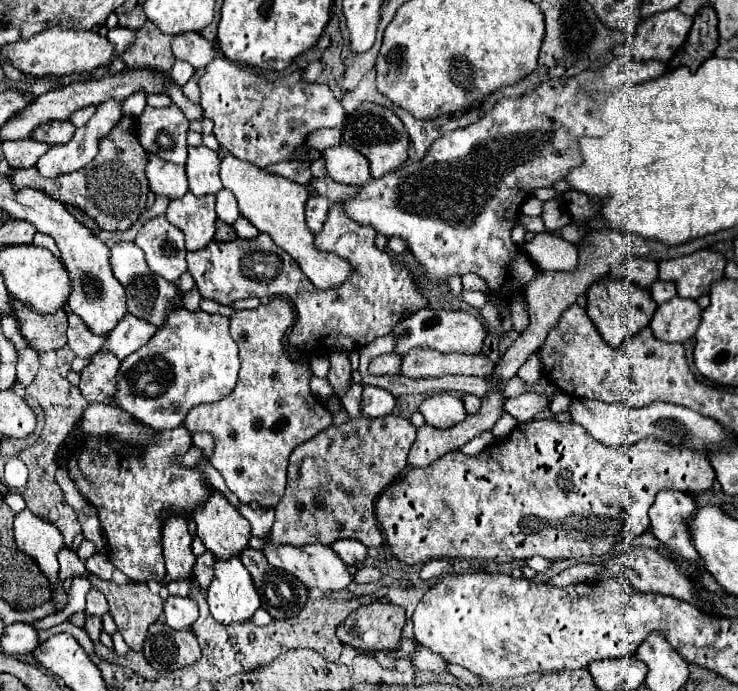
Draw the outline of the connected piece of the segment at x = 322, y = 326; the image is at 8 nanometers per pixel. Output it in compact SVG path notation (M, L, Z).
M335 202L329 208L329 218L323 230L317 234L319 248L337 252L355 268L353 276L343 286L331 290L313 288L299 264L285 250L281 250L269 234L259 234L251 240L213 240L209 246L197 252L187 252L187 264L201 296L219 304L245 300L251 296L293 298L291 304L297 318L289 334L289 342L291 346L299 346L301 352L323 352L325 346L329 352L335 348L347 350L349 344L349 350L359 350L375 338L389 334L397 322L405 320L405 316L411 316L429 304L427 294L415 284L411 270L393 254L379 250L375 246L375 236L377 232L373 232L373 228L365 228L365 224L349 220L349 216L341 212L341 202Z

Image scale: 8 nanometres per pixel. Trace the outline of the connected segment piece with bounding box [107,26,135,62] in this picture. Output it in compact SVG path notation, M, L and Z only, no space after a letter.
M117 26L117 28L109 30L107 40L115 46L115 52L113 52L113 60L111 62L115 62L117 58L121 58L121 54L125 52L125 48L129 48L129 44L133 44L133 36L135 36L135 32L129 30L129 28Z

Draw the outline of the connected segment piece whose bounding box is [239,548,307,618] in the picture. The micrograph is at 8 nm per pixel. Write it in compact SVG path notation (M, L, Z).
M245 548L239 558L253 578L261 598L261 608L265 608L273 618L291 618L301 612L307 598L305 584L287 572L277 572L277 568L265 560L261 550Z

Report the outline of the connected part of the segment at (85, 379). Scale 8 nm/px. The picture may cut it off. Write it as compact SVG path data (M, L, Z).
M101 352L81 372L79 390L89 404L111 404L111 398L117 392L117 368L119 360L109 352Z

